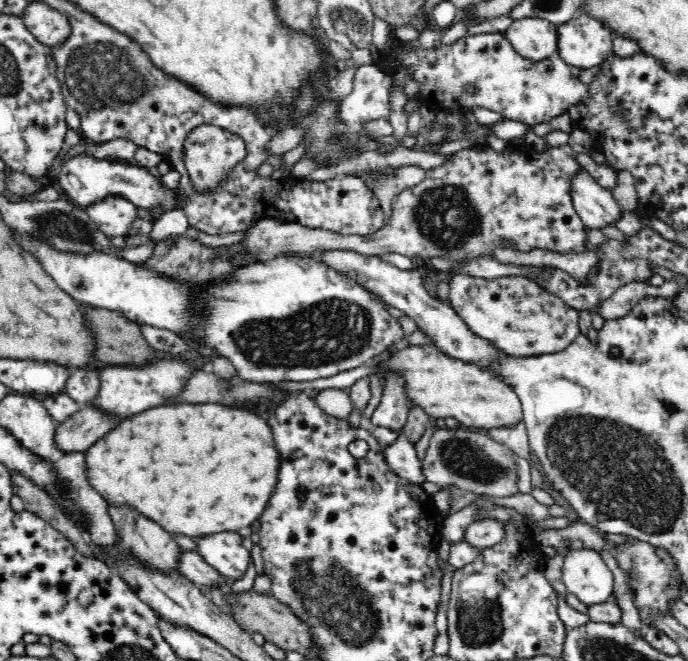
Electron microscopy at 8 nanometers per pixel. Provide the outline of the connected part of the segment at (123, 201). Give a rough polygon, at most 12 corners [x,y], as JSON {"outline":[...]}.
{"outline":[[106,194],[86,208],[110,237],[124,235],[138,207]]}

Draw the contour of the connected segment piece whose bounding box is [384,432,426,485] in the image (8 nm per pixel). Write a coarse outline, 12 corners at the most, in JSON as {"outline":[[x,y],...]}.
{"outline":[[401,432],[384,448],[398,476],[423,485],[424,463]]}

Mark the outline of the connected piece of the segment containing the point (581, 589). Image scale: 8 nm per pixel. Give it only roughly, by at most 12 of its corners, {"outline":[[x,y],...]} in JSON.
{"outline":[[593,547],[567,548],[567,590],[585,605],[612,598],[612,572]]}

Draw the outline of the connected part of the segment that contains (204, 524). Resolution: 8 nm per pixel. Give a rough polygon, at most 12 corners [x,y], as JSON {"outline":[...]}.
{"outline":[[150,408],[85,451],[90,483],[192,539],[260,520],[269,416]]}

